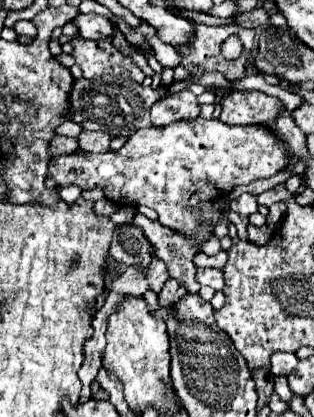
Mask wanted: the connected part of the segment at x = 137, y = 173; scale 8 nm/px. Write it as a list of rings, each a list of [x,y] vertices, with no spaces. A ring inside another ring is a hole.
[[[194,118],[174,122],[164,128],[146,128],[128,138],[128,142],[120,148],[120,152],[104,152],[104,154],[86,154],[74,152],[72,156],[52,158],[48,164],[48,177],[54,178],[58,186],[76,184],[80,188],[100,188],[106,198],[120,206],[138,206],[144,204],[158,212],[158,222],[178,230],[182,234],[196,232],[200,218],[200,204],[220,198],[228,194],[234,186],[250,184],[258,178],[270,178],[290,164],[290,146],[278,138],[276,130],[268,124],[254,126],[230,126],[216,118]]]

